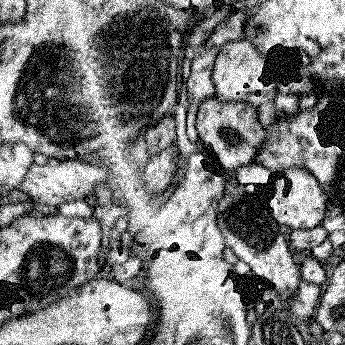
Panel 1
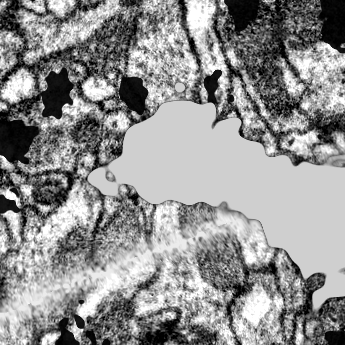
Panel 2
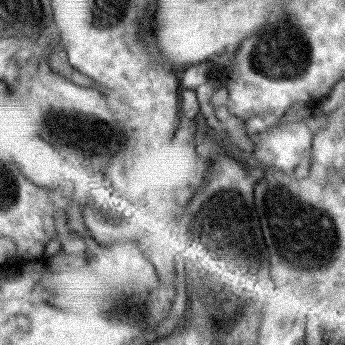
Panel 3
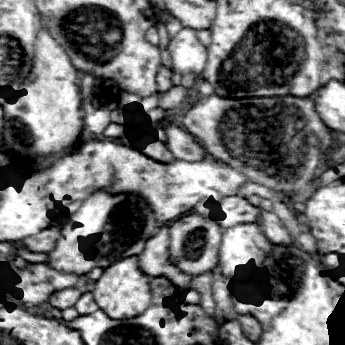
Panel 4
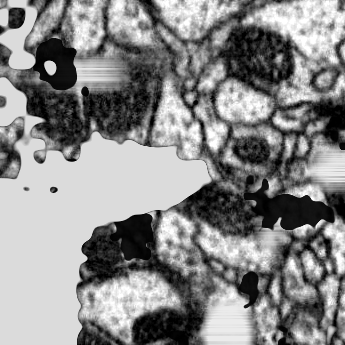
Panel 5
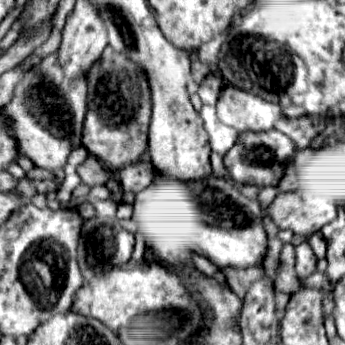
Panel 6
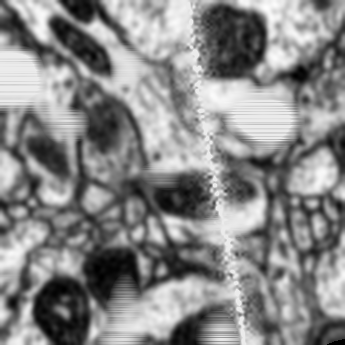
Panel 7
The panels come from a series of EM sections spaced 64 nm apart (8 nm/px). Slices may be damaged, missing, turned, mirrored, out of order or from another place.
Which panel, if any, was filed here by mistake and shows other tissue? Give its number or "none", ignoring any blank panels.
2

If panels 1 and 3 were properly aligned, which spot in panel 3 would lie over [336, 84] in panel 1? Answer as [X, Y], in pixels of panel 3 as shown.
[25, 271]

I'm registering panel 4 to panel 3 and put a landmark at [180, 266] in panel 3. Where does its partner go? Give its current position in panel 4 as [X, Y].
[260, 200]

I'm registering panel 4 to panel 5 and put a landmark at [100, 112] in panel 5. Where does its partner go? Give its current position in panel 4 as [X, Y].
[242, 112]

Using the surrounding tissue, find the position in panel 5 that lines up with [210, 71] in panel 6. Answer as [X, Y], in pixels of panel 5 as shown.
[210, 70]

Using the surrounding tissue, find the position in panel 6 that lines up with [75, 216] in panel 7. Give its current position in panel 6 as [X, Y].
[69, 182]

